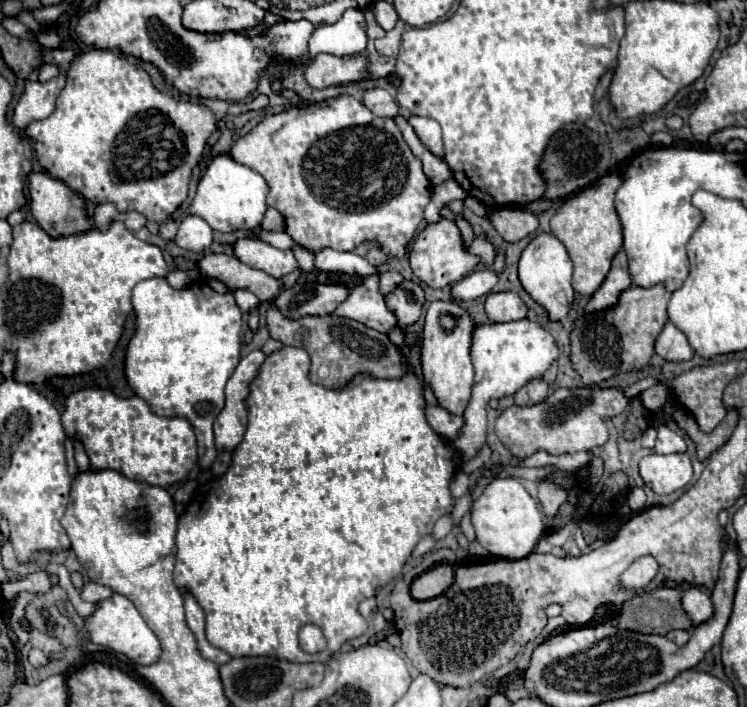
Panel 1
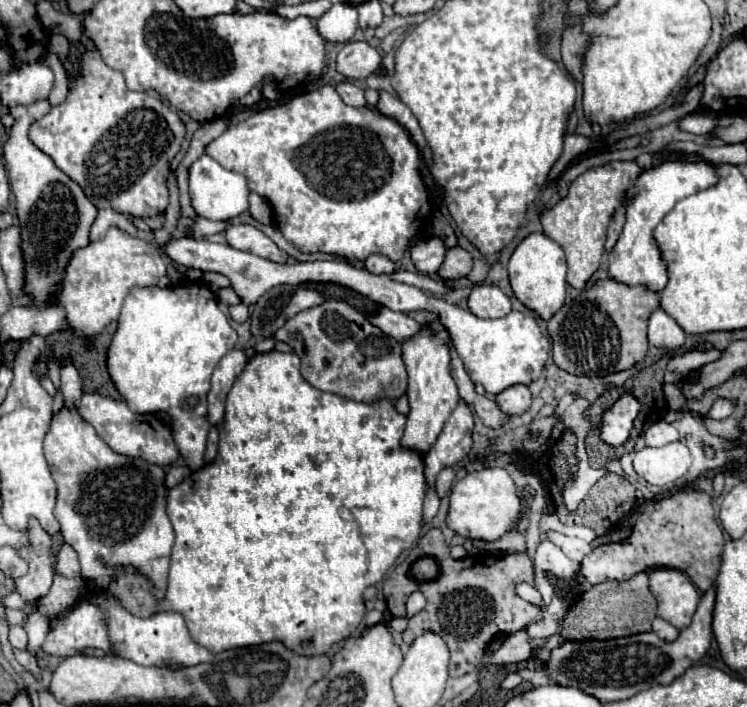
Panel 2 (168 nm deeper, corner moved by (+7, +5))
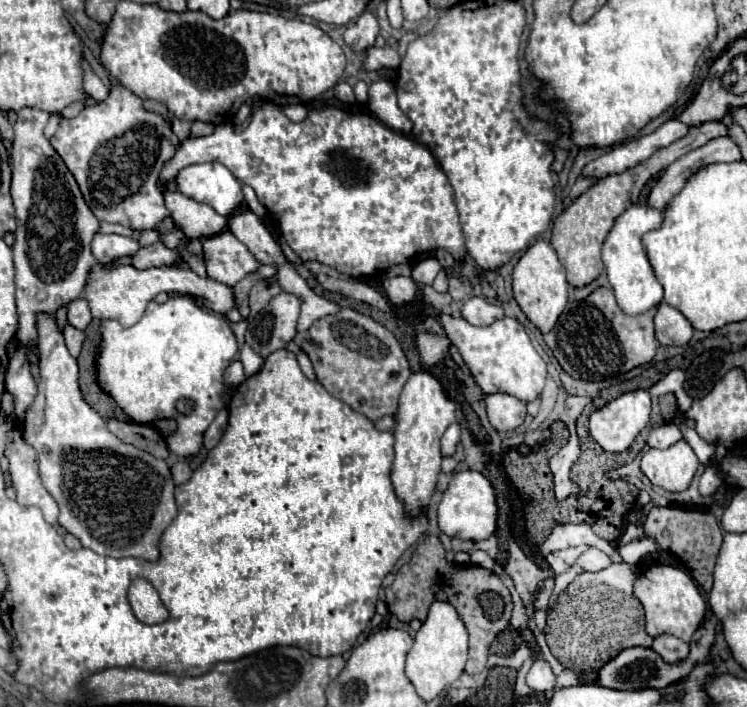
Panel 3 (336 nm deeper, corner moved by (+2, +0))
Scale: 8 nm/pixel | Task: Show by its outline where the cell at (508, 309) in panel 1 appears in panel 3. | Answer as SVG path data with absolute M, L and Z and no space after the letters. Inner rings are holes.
M473 296L463 304L461 316L467 322L471 322L473 326L489 326L489 324L501 320L505 316L505 310L503 310L503 306L491 302L485 296L481 296L481 298Z

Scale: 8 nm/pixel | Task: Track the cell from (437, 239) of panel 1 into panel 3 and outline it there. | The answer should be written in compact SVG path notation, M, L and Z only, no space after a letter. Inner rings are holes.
M425 258L413 268L411 278L419 284L433 284L439 270L441 270L441 264L439 264L437 258Z

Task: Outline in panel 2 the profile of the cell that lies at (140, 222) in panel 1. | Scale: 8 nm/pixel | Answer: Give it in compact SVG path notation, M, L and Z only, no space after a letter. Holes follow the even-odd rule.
M102 209L102 211L98 211L98 217L90 229L90 241L102 239L110 227L118 227L118 229L126 231L130 237L136 235L136 227L130 223L128 215L122 215L122 213L110 211L110 209Z

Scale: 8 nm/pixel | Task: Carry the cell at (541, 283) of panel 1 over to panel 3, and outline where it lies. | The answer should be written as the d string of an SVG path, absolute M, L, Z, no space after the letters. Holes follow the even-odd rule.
M537 240L529 250L519 258L519 262L513 268L513 294L521 310L527 314L527 318L543 332L547 334L561 312L567 306L567 278L565 278L565 268L553 250L553 246L545 240Z

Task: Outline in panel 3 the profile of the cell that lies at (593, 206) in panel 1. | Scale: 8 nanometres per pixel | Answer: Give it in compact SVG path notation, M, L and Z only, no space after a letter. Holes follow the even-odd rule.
M705 122L701 126L691 128L687 136L683 136L681 140L673 142L667 148L657 150L651 158L637 164L635 168L629 168L629 170L625 170L621 174L611 174L611 176L599 178L569 208L565 208L561 212L561 216L555 218L551 246L557 250L557 256L559 256L559 260L563 262L563 266L567 270L567 282L571 286L583 288L603 272L603 260L601 260L603 240L607 238L607 232L613 228L615 218L621 216L629 206L637 204L637 198L639 198L645 182L649 178L657 176L663 168L667 168L677 158L681 158L687 152L707 144L707 140L715 140L715 136L729 136L729 128L723 122Z

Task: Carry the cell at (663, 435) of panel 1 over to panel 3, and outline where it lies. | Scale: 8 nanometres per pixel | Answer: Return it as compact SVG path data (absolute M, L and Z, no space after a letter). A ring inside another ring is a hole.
M663 424L663 426L655 428L655 430L649 434L647 444L649 444L651 448L663 450L663 448L669 448L671 444L679 442L681 438L683 438L683 434L681 434L681 430L679 430L675 424Z

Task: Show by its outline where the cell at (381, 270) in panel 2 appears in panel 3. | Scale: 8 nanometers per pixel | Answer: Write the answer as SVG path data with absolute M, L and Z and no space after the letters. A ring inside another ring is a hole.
M393 276L393 278L385 278L383 280L383 288L389 296L389 300L395 304L395 306L403 306L403 304L409 304L415 300L417 296L417 286L411 278L405 278L405 276Z

